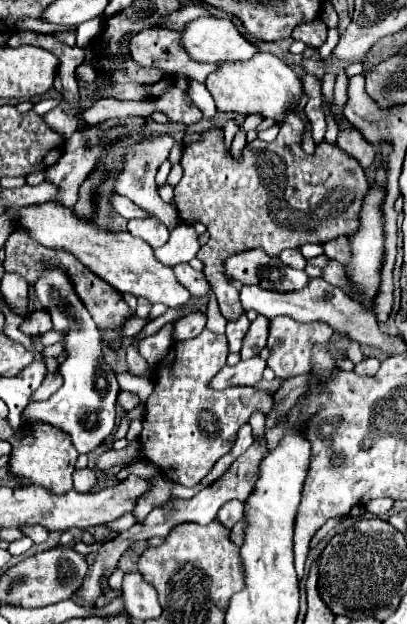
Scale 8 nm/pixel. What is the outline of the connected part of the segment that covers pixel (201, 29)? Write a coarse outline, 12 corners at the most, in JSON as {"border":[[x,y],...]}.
{"border":[[198,18],[180,36],[200,62],[258,52],[230,20]]}

